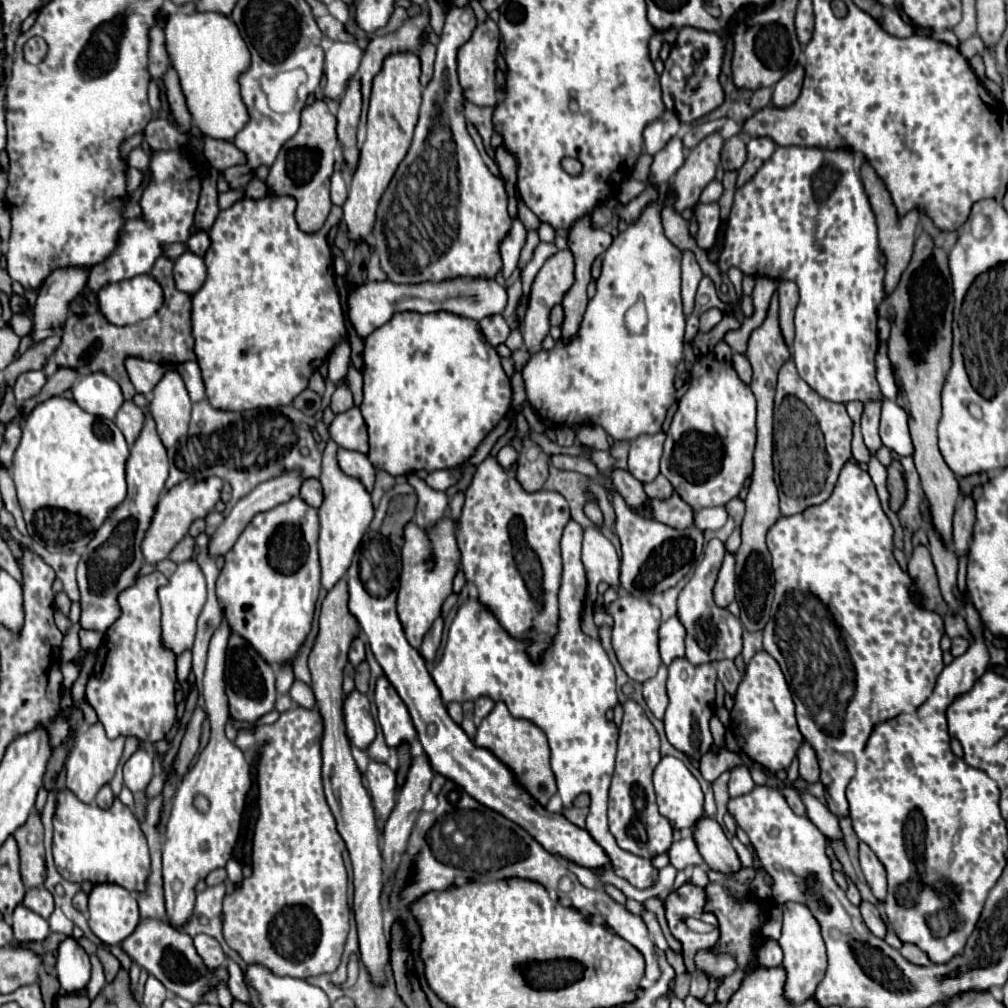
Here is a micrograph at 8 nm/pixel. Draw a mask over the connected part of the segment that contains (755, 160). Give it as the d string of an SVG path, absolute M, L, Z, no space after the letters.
M768 137L750 139L750 143L748 143L748 159L738 171L736 187L742 187L744 183L748 183L754 177L754 173L764 165L764 161L774 153L774 149L776 149L776 145Z

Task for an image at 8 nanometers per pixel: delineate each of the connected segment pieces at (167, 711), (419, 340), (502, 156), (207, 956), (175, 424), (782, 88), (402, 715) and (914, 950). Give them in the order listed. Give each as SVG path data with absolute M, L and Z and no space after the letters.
M158 573L140 577L118 595L120 617L108 627L98 663L86 683L86 699L94 707L110 739L136 737L162 741L176 723L176 655L162 643L160 603L156 589L168 579Z
M398 313L364 339L364 401L362 417L370 435L368 459L390 475L414 471L454 469L466 465L484 437L510 409L510 379L500 365L496 349L484 339L476 321L452 313Z
M498 147L496 149L496 163L500 167L502 179L506 181L506 191L508 191L508 212L512 217L516 217L516 199L514 199L514 185L516 185L516 157L506 149Z
M196 935L196 937L194 937L194 947L196 947L198 955L202 957L204 965L206 965L210 971L216 971L220 965L226 963L226 955L224 955L220 943L218 943L214 937Z
M166 371L160 383L154 387L154 395L150 401L150 413L166 447L174 445L188 431L190 409L192 401L180 373Z
M796 65L790 73L786 73L776 85L774 85L774 95L772 103L776 107L788 107L792 105L802 89L802 79L804 79L804 67Z
M380 677L376 683L376 707L378 707L378 721L384 731L384 739L388 747L402 747L412 745L416 741L416 729L408 707L400 699L398 691L390 685L386 677Z
M906 943L906 945L900 949L900 953L902 953L910 963L914 963L914 965L930 965L930 963L932 963L922 949L918 949L916 945L910 945L910 943Z

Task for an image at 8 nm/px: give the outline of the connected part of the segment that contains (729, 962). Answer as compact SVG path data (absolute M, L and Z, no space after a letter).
M700 951L700 953L696 953L694 961L696 961L696 967L708 975L710 989L708 989L708 993L704 995L702 1003L710 1007L710 1005L714 1005L714 1001L716 1001L716 999L714 999L714 989L716 989L718 981L720 981L724 975L728 975L728 973L732 973L732 971L736 969L736 961L734 961L734 957L728 955L728 953L724 953L724 955L714 955L714 953L710 953L710 951Z

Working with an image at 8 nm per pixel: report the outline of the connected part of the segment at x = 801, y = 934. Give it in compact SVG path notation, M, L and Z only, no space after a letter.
M788 901L782 905L782 911L784 911L784 923L782 923L782 937L778 939L778 943L784 951L782 967L788 973L784 995L792 1003L804 1003L806 999L810 999L814 995L818 983L822 981L822 977L826 973L826 963L828 963L826 945L824 945L824 939L820 933L820 923L806 905Z

